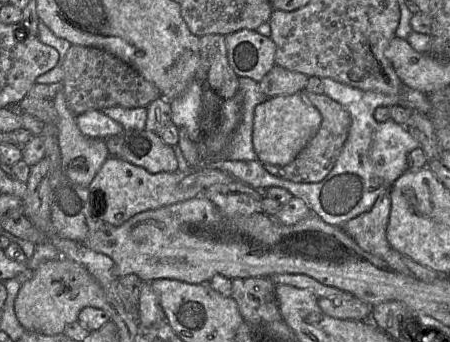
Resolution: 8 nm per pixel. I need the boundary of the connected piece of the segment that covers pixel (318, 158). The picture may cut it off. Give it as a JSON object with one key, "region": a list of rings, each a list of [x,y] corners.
{"region":[[[307,89],[299,94],[302,94],[320,112],[320,127],[314,137],[290,164],[278,166],[263,163],[263,166],[270,174],[289,181],[317,183],[322,181],[334,167],[347,140],[352,120],[349,112],[326,94],[311,93]]]}

